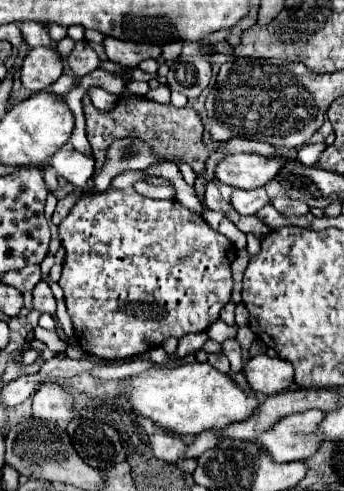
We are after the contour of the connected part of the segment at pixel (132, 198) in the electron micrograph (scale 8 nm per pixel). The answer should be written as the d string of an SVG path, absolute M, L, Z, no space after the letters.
M109 188L101 194L83 194L75 206L71 208L69 216L59 224L59 240L61 246L65 248L67 256L63 262L63 274L59 280L59 286L65 292L65 302L67 302L67 312L73 320L75 326L75 338L81 344L81 348L91 354L97 356L101 360L107 362L121 362L121 360L129 360L131 356L149 352L151 348L159 346L163 340L167 338L183 338L187 334L195 334L195 332L205 332L213 322L219 320L219 312L221 308L231 300L231 288L233 288L233 278L231 278L231 262L237 256L235 246L219 232L215 232L209 224L205 224L205 220L187 210L185 206L181 206L177 200L151 200L145 198L141 194L137 194L133 188L127 190L117 190L117 188Z

